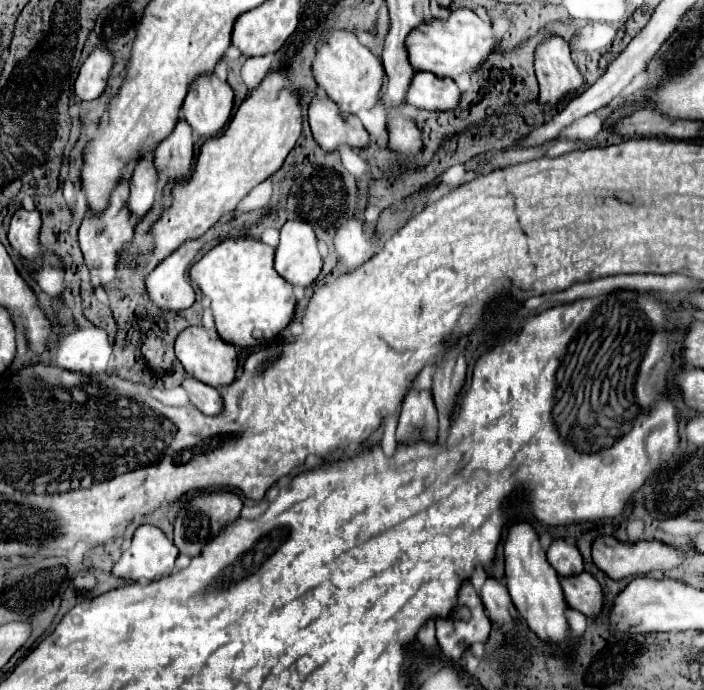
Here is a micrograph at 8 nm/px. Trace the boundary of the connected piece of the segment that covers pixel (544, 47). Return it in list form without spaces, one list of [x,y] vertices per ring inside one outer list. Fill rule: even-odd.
[[[546,36],[534,52],[534,68],[540,84],[540,104],[558,104],[564,94],[582,86],[582,74],[570,58],[570,46],[560,36]]]

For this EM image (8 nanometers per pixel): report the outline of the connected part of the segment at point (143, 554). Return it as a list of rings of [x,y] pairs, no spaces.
[[[140,526],[132,538],[132,544],[122,558],[114,564],[112,574],[116,578],[132,582],[150,582],[164,574],[170,574],[178,548],[154,526]]]

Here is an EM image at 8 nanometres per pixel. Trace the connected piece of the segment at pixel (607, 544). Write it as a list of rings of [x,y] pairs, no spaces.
[[[600,536],[592,544],[592,560],[594,564],[604,570],[610,578],[620,580],[626,576],[642,576],[652,570],[672,570],[684,562],[684,554],[676,548],[670,548],[658,540],[640,540],[636,544],[630,542],[620,542],[612,536]]]

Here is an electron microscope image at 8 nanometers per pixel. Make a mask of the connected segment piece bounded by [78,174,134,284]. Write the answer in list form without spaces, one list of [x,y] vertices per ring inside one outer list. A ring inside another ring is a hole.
[[[128,174],[120,178],[120,184],[116,184],[116,190],[112,190],[112,196],[108,200],[108,208],[104,208],[104,212],[92,212],[88,208],[80,230],[78,230],[78,240],[80,240],[80,248],[86,260],[86,266],[90,270],[90,274],[94,276],[96,282],[100,284],[108,284],[114,280],[116,276],[116,258],[118,252],[132,242],[134,236],[134,224],[130,222],[130,208],[128,208]]]

